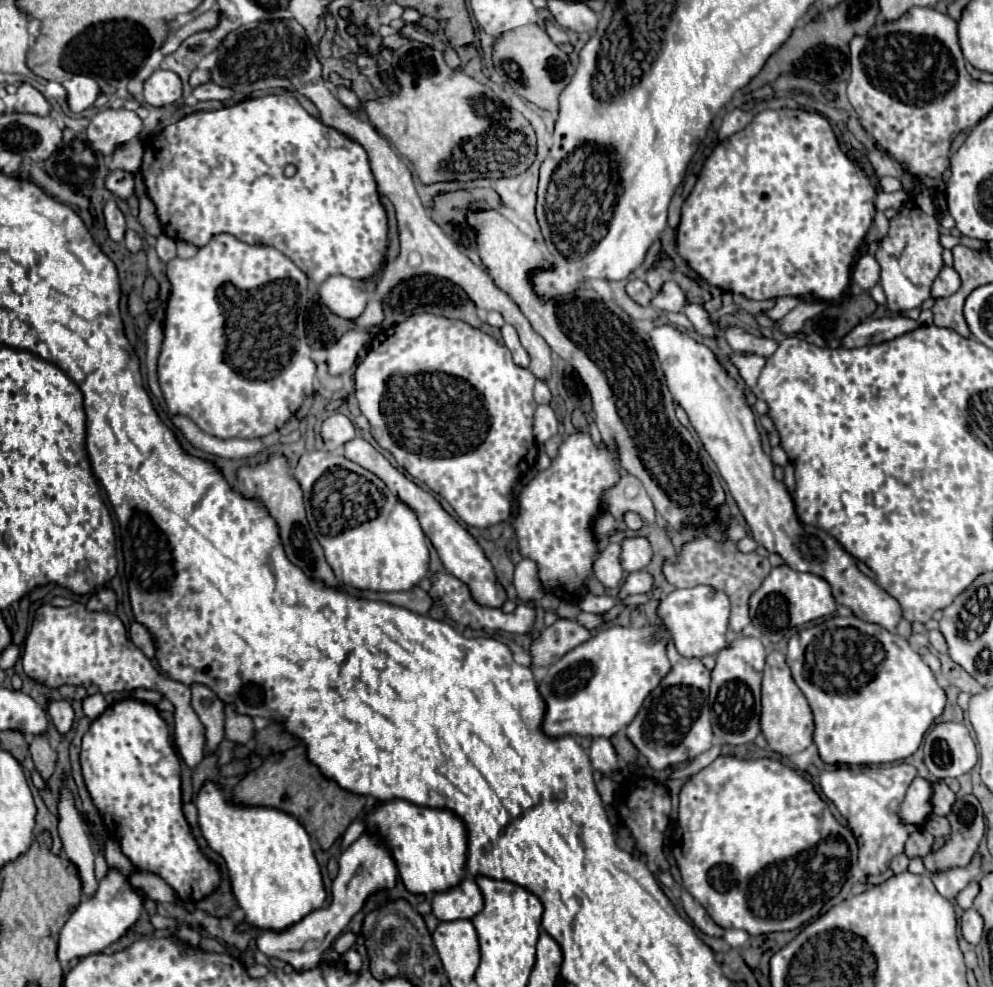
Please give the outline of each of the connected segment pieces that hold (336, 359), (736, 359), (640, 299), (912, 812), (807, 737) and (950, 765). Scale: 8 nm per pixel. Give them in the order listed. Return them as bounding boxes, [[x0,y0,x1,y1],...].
[[327,330,371,374],[729,352,765,388],[627,280,651,306],[901,776,933,824],[761,650,813,756],[923,722,977,780]]

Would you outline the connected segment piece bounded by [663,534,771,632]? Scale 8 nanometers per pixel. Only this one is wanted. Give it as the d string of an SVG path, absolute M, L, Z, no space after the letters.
M697 534L691 542L681 546L677 560L663 562L663 574L669 584L675 588L691 588L697 584L709 584L715 590L723 590L731 602L731 616L729 616L729 630L739 632L743 630L749 620L749 596L759 588L761 580L771 572L771 564L767 558L759 556L757 552L743 554L737 550L737 544L729 538L713 540L707 534Z

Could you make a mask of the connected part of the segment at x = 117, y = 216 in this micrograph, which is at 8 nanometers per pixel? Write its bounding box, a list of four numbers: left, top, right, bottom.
[103,200,125,242]

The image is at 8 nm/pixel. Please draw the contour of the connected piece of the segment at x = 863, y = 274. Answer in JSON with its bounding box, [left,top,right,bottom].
[851,254,879,290]

